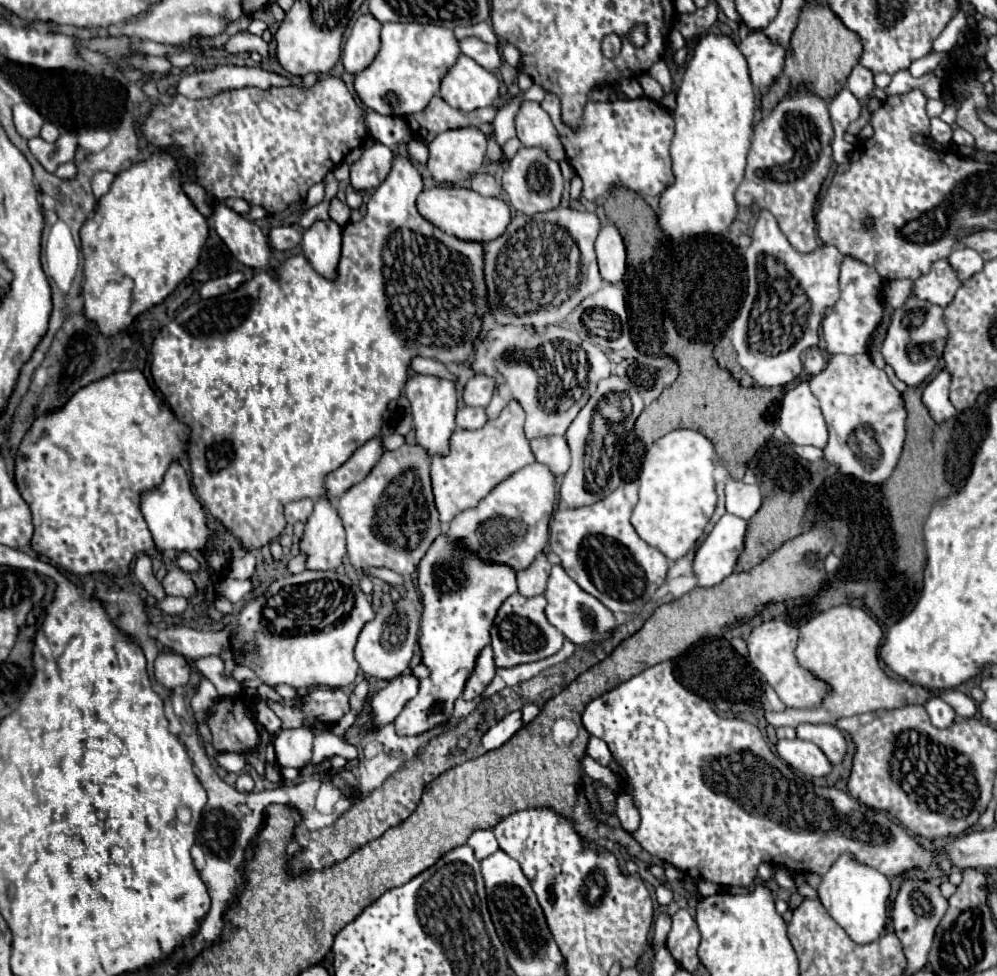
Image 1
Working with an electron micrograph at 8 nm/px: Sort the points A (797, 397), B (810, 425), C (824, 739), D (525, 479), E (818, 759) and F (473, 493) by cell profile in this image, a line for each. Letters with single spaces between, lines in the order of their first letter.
A B
C
D
E
F

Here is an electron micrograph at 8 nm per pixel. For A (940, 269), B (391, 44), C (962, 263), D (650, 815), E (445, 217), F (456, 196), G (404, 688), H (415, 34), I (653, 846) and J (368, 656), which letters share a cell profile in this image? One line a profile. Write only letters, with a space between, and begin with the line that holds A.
A
B H
C
D I
E F
G
J

